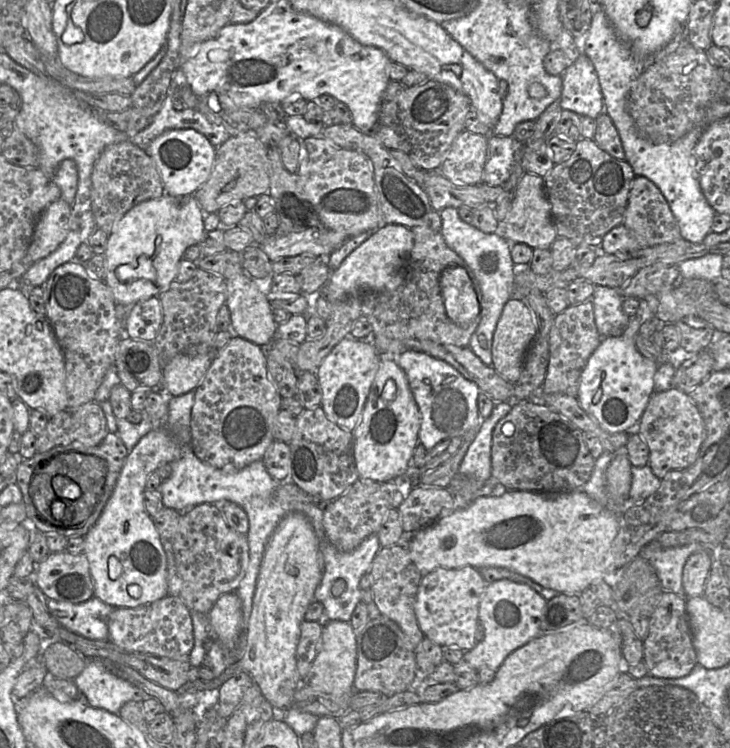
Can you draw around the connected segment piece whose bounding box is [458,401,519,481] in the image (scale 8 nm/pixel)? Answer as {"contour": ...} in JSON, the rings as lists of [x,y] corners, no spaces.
{"contour":[[[519,401],[496,403],[491,415],[486,418],[479,428],[474,440],[468,447],[458,474],[466,477],[487,481],[491,478],[491,446],[492,434],[497,422],[506,416],[512,406]]]}

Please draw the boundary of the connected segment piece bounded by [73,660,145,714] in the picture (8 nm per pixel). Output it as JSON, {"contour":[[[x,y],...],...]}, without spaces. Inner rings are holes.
{"contour":[[[87,660],[84,670],[73,679],[80,693],[88,700],[88,705],[118,714],[120,708],[129,701],[143,701],[145,695],[128,681],[109,671],[100,660]]]}

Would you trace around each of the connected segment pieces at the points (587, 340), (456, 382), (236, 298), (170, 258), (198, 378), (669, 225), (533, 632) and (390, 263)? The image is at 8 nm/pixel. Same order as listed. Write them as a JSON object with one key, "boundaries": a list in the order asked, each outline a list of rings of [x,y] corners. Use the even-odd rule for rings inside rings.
{"boundaries":[[[[592,300],[570,305],[563,312],[556,314],[549,333],[549,363],[542,392],[576,397],[581,373],[602,339],[595,324]]],[[[405,351],[395,356],[394,361],[405,372],[409,386],[421,413],[419,443],[427,451],[443,440],[461,436],[478,424],[478,395],[476,383],[466,379],[444,360],[420,351]]],[[[242,273],[226,279],[227,298],[232,323],[232,334],[236,334],[259,346],[269,345],[276,337],[277,323],[275,322],[267,295],[265,295],[254,280]]],[[[164,194],[160,198],[143,201],[131,208],[108,235],[105,258],[105,283],[111,289],[116,303],[135,305],[157,297],[167,291],[175,281],[185,250],[197,245],[204,237],[205,213],[193,195],[174,197]]],[[[179,355],[171,359],[162,369],[162,388],[167,396],[181,396],[195,391],[209,370],[214,355]]],[[[635,176],[632,181],[623,224],[641,247],[674,243],[682,239],[679,225],[660,189],[648,178]]],[[[501,579],[489,583],[482,595],[479,605],[479,621],[484,626],[485,637],[481,642],[478,642],[474,648],[464,652],[463,660],[475,670],[481,667],[488,667],[497,671],[511,652],[541,634],[539,621],[546,603],[547,600],[543,596],[526,584],[508,579]]],[[[386,224],[380,227],[330,273],[321,295],[324,294],[328,301],[332,301],[364,292],[395,290],[404,280],[406,260],[413,244],[412,229],[400,224]]]]}

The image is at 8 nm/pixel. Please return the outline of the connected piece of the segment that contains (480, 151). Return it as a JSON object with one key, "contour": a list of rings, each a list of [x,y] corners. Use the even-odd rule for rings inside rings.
{"contour":[[[463,130],[447,151],[440,173],[456,185],[478,185],[482,182],[487,147],[487,136]]]}

